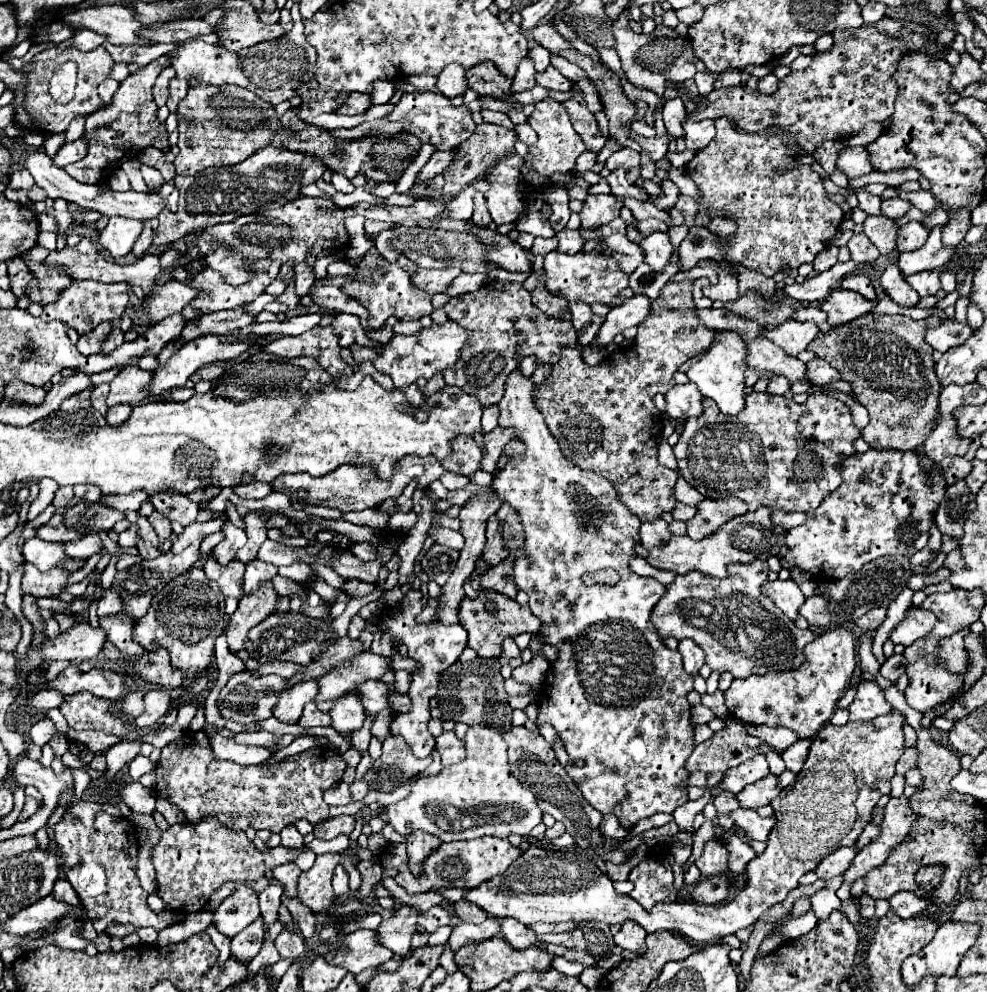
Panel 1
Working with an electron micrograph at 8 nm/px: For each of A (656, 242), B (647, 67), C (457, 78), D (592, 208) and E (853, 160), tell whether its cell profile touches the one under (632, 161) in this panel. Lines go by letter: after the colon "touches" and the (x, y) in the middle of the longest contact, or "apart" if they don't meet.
A: apart
B: apart
C: apart
D: apart
E: apart

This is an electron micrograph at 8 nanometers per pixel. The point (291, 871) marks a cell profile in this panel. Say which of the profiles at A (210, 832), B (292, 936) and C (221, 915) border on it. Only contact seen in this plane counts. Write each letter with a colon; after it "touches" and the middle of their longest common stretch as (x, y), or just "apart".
A: touches (282, 863)
B: apart
C: apart

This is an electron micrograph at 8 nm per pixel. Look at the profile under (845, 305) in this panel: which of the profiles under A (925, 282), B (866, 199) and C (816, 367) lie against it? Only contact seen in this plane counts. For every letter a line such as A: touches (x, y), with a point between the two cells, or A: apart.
A: apart
B: apart
C: apart

